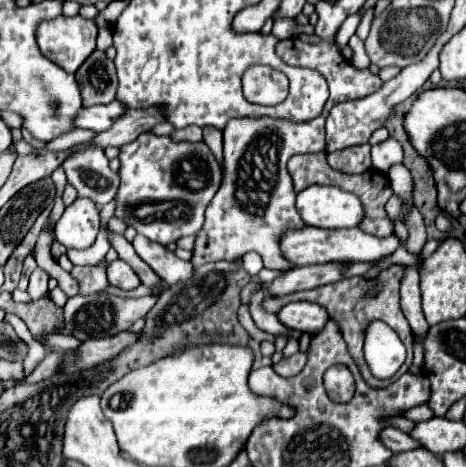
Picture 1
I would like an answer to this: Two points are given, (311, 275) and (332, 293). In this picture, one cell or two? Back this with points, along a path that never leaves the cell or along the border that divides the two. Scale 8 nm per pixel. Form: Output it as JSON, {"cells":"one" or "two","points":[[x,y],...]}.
{"cells":"two","points":[[265,294],[272,295],[272,297],[283,297],[285,294],[312,290],[319,286],[338,282],[344,278]]}

